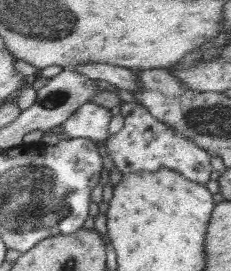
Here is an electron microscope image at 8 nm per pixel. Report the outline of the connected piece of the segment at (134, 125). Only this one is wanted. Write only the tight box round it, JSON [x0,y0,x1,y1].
[104,101,212,184]

